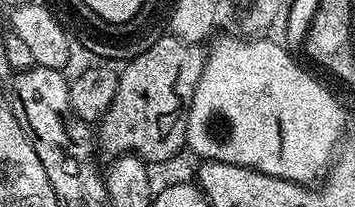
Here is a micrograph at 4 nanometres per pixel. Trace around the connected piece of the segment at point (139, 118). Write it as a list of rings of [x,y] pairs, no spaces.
[[[165,33],[145,52],[128,60],[117,76],[115,101],[111,101],[111,109],[99,121],[100,150],[102,147],[109,157],[126,153],[138,155],[149,165],[165,163],[177,150],[182,150],[185,147],[185,122],[189,116],[189,106],[205,64],[206,52],[201,50],[200,46],[182,43],[173,34]]]

